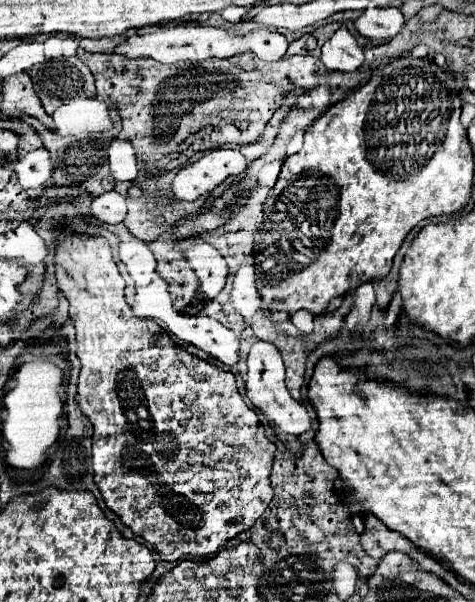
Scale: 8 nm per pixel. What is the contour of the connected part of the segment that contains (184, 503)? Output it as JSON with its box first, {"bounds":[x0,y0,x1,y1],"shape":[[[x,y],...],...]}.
{"bounds":[51,225,275,561],"shape":[[[55,225],[51,229],[55,235],[55,277],[61,293],[67,297],[71,303],[69,315],[71,321],[77,329],[77,355],[81,359],[81,375],[79,375],[79,407],[81,411],[89,417],[93,425],[93,471],[95,471],[95,483],[111,511],[115,511],[121,521],[133,529],[135,535],[141,535],[149,545],[153,545],[163,561],[179,561],[185,557],[211,557],[219,549],[225,547],[229,539],[239,535],[241,531],[249,529],[261,513],[267,509],[269,501],[273,499],[273,489],[269,483],[269,471],[273,465],[273,453],[275,453],[275,443],[271,443],[265,435],[265,429],[259,421],[259,415],[247,407],[243,397],[239,395],[237,389],[237,379],[231,371],[223,371],[223,367],[199,359],[191,353],[187,353],[181,345],[173,343],[173,339],[165,333],[163,327],[159,327],[153,319],[139,319],[131,313],[125,297],[123,297],[123,287],[125,281],[113,261],[111,245],[105,237],[95,237],[95,235],[79,235],[67,229],[67,225]]]}

